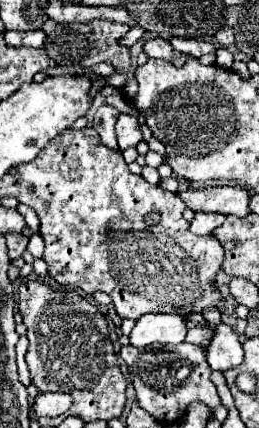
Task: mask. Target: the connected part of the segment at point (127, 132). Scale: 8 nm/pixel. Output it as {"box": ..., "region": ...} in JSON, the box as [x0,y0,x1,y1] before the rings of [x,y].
{"box":[117,114,143,150],"region":[[[119,114],[119,120],[117,120],[117,140],[119,140],[119,148],[121,150],[125,150],[129,146],[135,146],[135,144],[139,144],[143,140],[135,116]]]}

